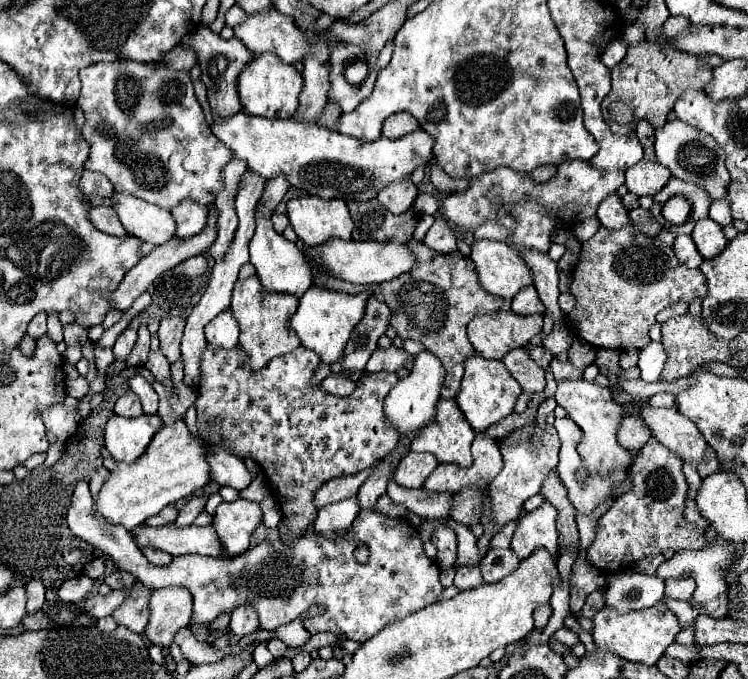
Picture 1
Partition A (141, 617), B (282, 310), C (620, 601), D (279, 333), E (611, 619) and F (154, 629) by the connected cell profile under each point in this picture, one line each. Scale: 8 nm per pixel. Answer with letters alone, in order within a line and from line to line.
A
B D
C
E
F

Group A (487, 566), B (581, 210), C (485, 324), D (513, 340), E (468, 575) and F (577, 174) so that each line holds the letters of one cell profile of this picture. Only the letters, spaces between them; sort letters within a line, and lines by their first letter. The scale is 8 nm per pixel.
A
B F
C D
E

